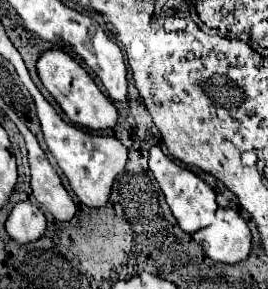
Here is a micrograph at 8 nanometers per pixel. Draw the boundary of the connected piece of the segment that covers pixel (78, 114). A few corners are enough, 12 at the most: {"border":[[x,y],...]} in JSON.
{"border":[[63,50],[43,52],[37,72],[73,124],[115,126],[117,110]]}

